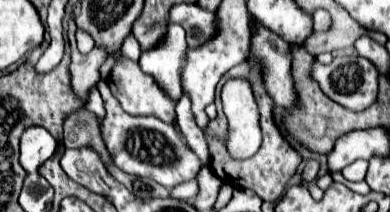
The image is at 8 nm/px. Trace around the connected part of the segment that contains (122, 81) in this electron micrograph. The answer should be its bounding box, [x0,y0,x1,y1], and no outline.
[109,57,175,123]

